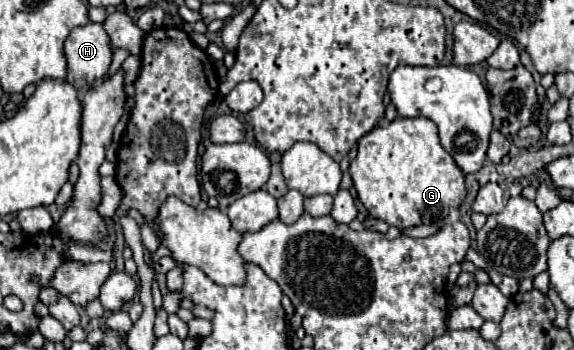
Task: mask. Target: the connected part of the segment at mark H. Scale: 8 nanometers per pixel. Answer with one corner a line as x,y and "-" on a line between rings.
89,22
87,26
73,28
65,40
65,56
67,56
67,64
69,64
67,80
75,82
75,86
79,86
79,90
87,90
87,86
91,86
95,80
103,78
111,66
111,60
113,60
111,40
107,38
103,24

